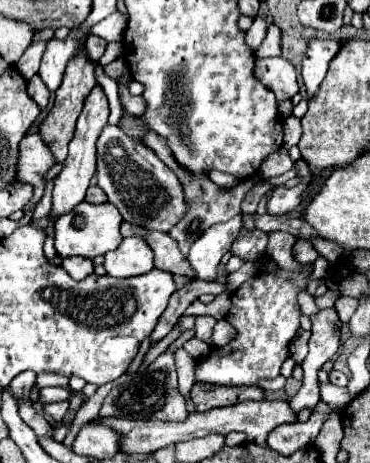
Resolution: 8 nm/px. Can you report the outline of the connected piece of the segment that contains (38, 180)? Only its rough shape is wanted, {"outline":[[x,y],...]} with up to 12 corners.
{"outline":[[27,134],[19,146],[17,179],[31,182],[33,209],[55,156],[43,138]]}

